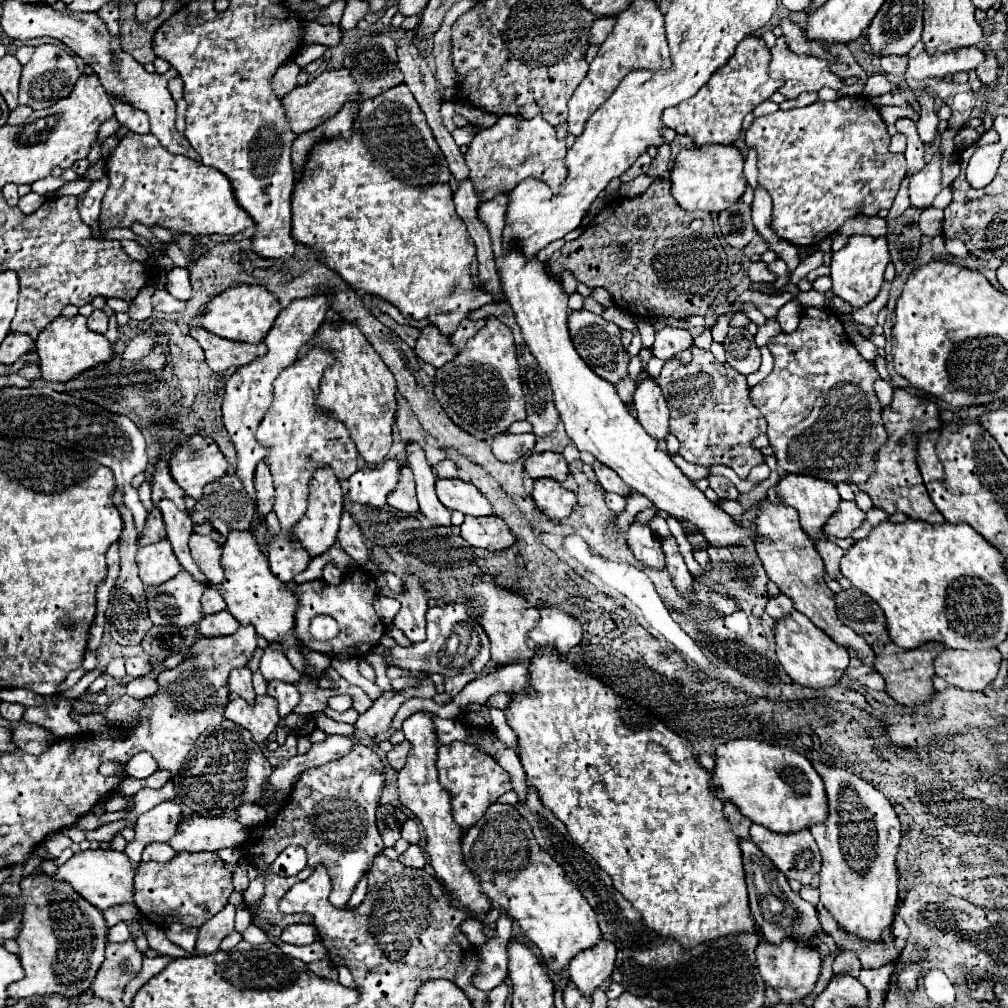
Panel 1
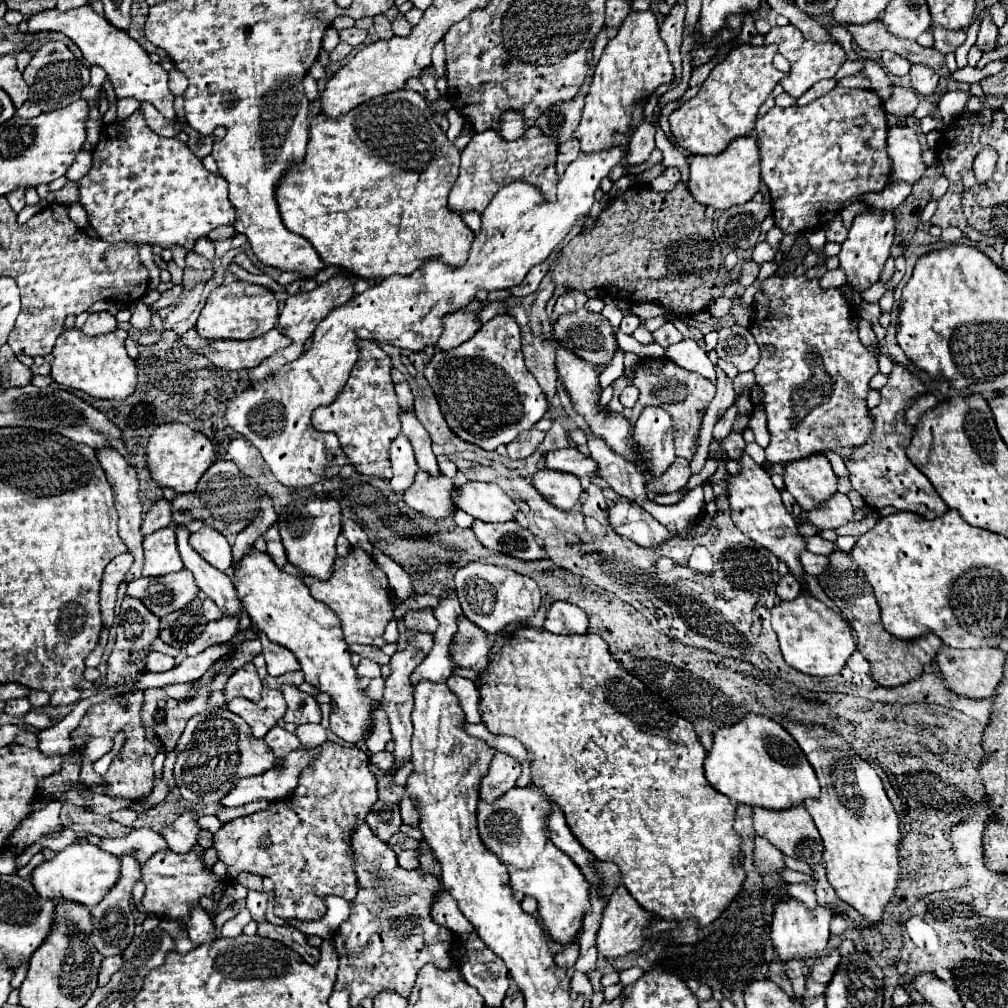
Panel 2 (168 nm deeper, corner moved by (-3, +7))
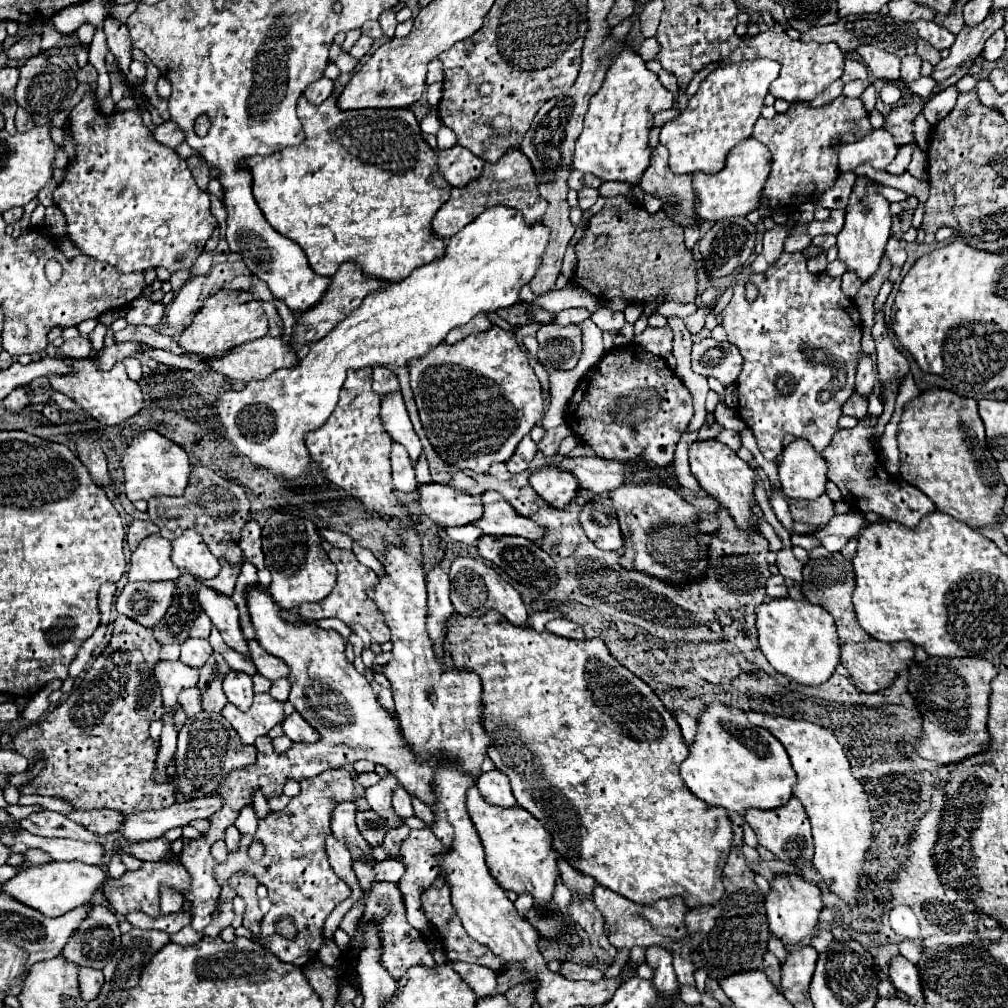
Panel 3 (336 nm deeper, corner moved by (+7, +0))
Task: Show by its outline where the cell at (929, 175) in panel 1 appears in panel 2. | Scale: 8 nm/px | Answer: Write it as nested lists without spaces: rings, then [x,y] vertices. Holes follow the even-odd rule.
[[[891,126],[887,146],[889,158],[893,158],[893,176],[907,184],[917,184],[927,170],[917,134],[909,126]]]

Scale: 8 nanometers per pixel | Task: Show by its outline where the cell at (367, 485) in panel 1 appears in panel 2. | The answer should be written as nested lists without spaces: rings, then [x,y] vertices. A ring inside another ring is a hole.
[[[399,434],[393,442],[391,442],[391,468],[393,468],[393,478],[389,480],[391,490],[393,492],[403,492],[407,490],[407,486],[411,486],[413,476],[417,474],[417,462],[413,456],[413,448],[411,442],[407,440],[405,434]]]

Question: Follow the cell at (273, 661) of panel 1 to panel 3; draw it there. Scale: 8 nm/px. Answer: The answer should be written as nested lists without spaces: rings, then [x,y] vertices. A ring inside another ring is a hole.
[[[253,639],[249,641],[249,649],[251,649],[251,657],[253,663],[257,667],[257,673],[261,673],[267,679],[279,679],[279,677],[287,677],[289,675],[289,667],[285,665],[285,661],[281,661],[279,657],[269,655],[265,649],[261,649],[261,645]]]

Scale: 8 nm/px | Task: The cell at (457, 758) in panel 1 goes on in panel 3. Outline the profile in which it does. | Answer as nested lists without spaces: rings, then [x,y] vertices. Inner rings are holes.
[[[497,769],[489,771],[489,773],[483,773],[477,779],[477,789],[485,797],[485,801],[489,801],[491,805],[499,805],[499,807],[513,807],[513,805],[517,805],[513,793],[511,793],[509,777],[503,775]]]

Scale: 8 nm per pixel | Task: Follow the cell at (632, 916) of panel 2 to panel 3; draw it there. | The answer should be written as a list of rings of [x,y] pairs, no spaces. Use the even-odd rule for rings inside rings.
[[[597,885],[593,889],[593,901],[599,907],[599,911],[605,917],[605,923],[609,925],[609,941],[613,947],[617,949],[631,949],[635,945],[641,947],[651,947],[651,945],[661,945],[665,949],[672,949],[673,967],[677,979],[681,985],[695,985],[693,961],[689,959],[691,955],[691,939],[689,939],[689,931],[685,925],[685,913],[689,911],[689,907],[685,905],[683,897],[669,897],[669,899],[661,899],[653,905],[637,905],[621,895],[617,895],[615,891]]]

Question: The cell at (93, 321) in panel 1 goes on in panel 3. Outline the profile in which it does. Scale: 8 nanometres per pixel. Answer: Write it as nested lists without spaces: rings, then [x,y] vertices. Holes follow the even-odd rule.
[[[75,337],[75,339],[69,339],[65,341],[59,349],[57,349],[57,357],[59,359],[77,359],[77,357],[89,357],[91,353],[91,343],[87,337]]]

